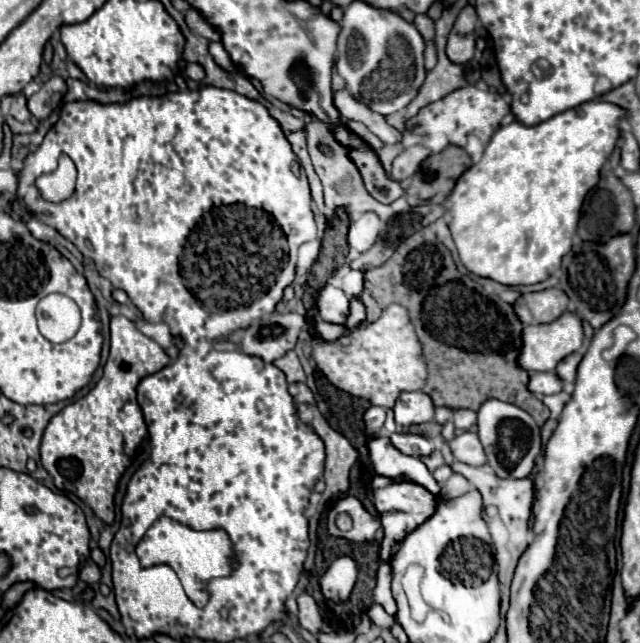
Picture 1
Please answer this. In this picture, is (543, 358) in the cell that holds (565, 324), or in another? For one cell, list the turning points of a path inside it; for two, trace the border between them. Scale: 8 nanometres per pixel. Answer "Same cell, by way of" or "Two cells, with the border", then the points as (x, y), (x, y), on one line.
Same cell, by way of (554, 339)

